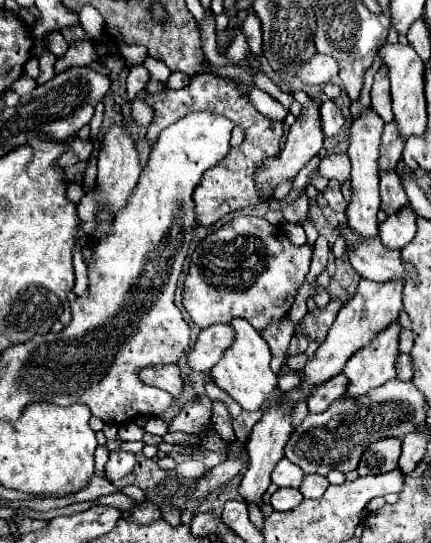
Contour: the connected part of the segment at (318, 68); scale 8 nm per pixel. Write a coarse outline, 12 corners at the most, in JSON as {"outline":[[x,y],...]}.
{"outline":[[313,55],[297,69],[303,85],[329,83],[339,65],[329,55]]}

